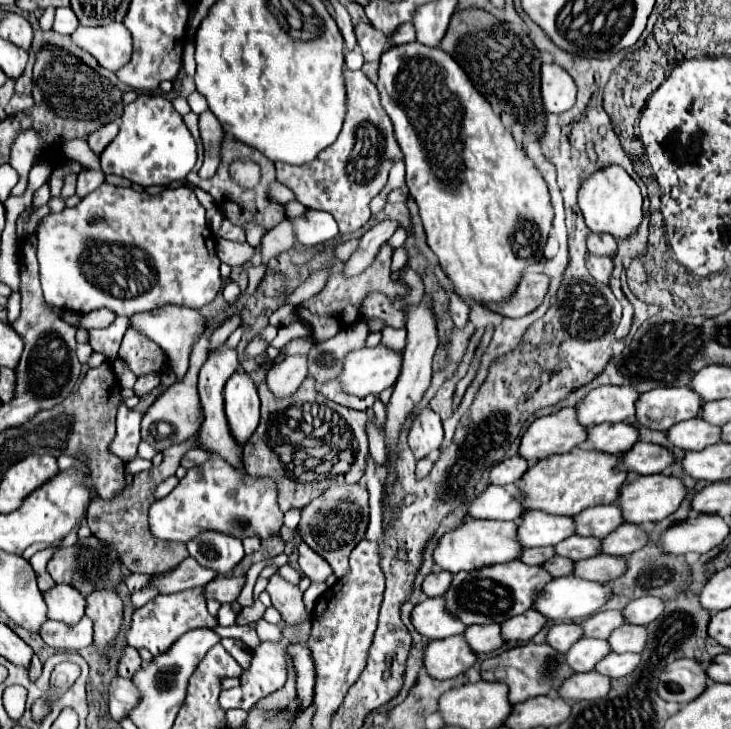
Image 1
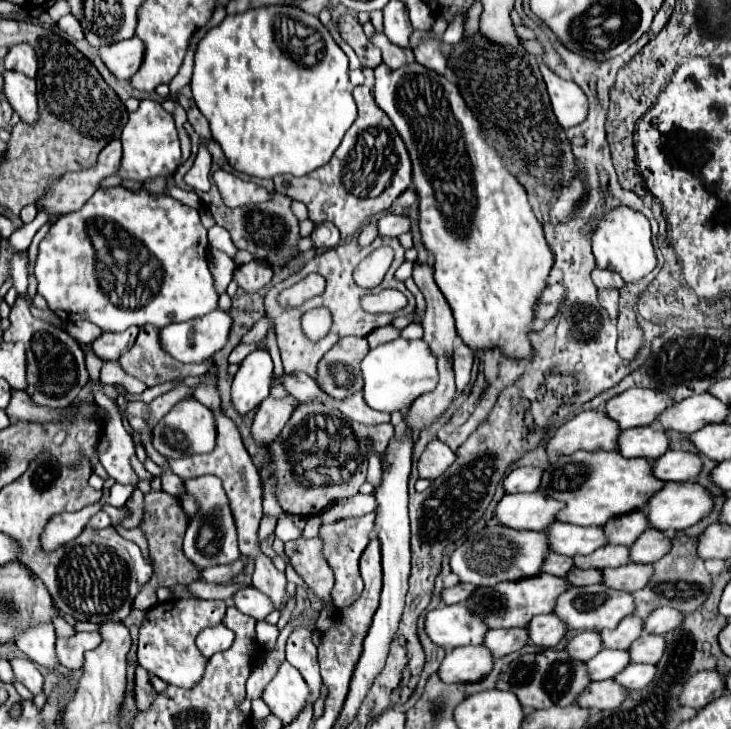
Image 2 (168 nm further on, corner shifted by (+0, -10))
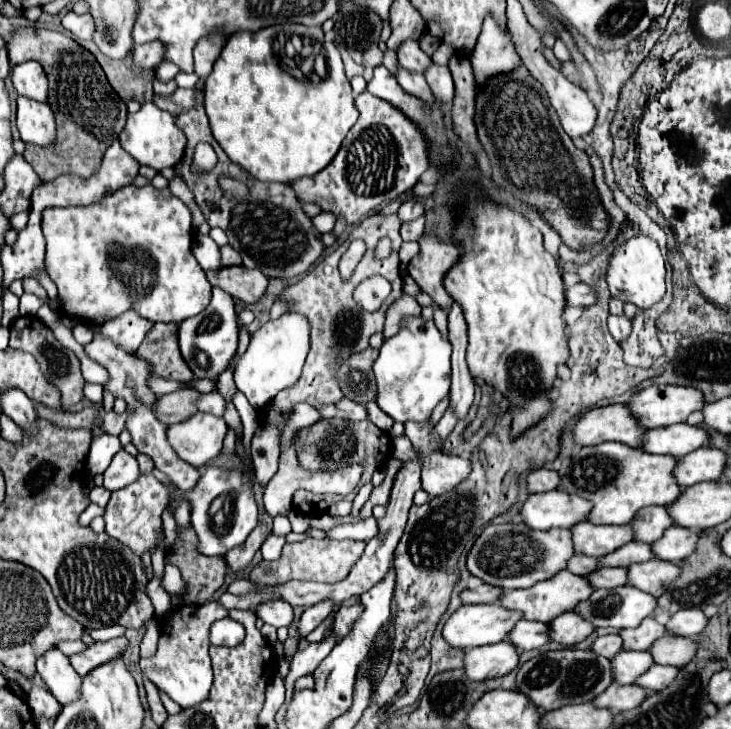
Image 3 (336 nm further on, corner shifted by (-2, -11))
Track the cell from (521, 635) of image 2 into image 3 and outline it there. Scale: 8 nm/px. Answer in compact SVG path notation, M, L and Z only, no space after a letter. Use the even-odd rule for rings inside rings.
M521 619L521 621L511 629L511 633L507 635L507 639L511 641L511 645L513 645L517 651L537 649L537 647L541 647L541 645L545 645L545 643L549 641L547 623Z

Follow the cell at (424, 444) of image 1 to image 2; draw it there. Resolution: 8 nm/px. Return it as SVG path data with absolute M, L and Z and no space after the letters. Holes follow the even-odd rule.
M433 440L429 442L429 446L425 448L425 452L421 454L419 462L417 462L417 470L419 470L419 478L427 478L427 480L437 480L453 462L455 462L455 454L453 450L439 442Z

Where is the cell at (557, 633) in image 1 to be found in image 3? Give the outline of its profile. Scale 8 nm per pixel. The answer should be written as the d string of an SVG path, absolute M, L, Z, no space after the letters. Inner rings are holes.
M619 635L597 637L595 643L591 645L591 651L595 651L595 655L603 655L603 657L611 659L617 651L621 651L621 637Z

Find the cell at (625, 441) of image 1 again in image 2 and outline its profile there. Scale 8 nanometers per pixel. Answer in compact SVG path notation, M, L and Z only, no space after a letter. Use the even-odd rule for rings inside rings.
M649 426L629 428L619 436L619 452L625 458L661 458L669 450L669 436L665 430L653 430Z

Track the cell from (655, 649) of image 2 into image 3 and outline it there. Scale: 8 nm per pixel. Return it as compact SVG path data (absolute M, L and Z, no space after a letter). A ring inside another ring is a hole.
M663 635L659 637L651 647L651 657L659 665L673 665L673 667L683 667L689 663L695 655L695 643L691 639L675 637L675 635Z

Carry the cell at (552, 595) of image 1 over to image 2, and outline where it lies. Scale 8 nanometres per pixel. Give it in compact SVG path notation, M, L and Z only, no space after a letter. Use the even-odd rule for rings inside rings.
M605 584L597 586L583 586L583 588L569 588L563 598L557 602L557 616L573 630L595 630L601 632L603 628L617 626L625 616L631 616L635 610L635 598L631 592L613 590Z

